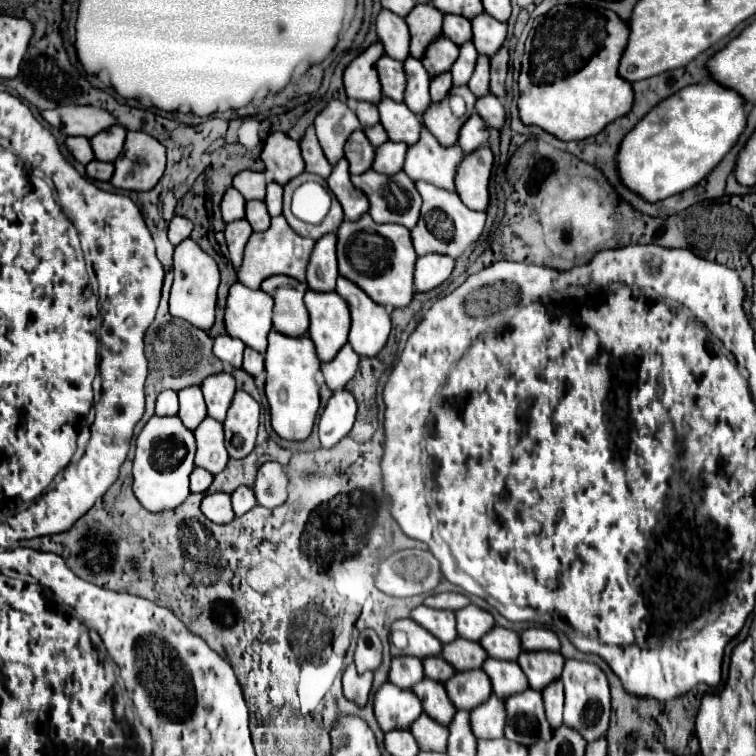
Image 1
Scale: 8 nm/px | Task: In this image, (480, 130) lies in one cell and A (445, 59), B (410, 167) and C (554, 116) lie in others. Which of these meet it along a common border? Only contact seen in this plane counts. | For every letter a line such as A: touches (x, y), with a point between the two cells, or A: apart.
A: apart
B: touches (462, 149)
C: apart

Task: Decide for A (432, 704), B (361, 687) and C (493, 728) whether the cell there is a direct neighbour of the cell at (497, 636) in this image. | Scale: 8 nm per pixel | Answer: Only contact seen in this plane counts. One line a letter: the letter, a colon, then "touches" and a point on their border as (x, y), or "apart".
A: apart
B: apart
C: apart

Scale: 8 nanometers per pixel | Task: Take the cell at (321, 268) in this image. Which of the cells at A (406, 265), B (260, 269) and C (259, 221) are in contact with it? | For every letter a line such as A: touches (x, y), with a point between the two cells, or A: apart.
A: touches (336, 254)
B: touches (308, 261)
C: apart

